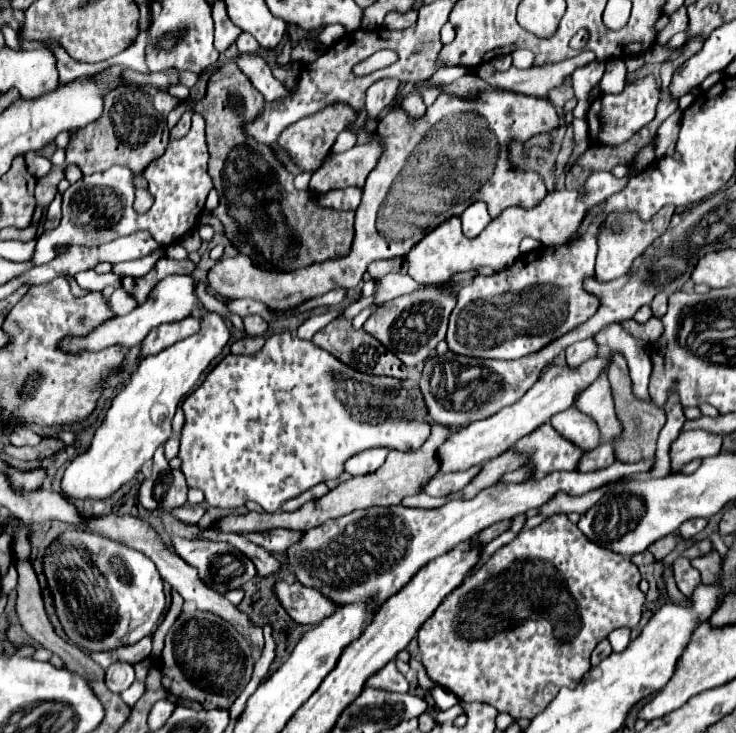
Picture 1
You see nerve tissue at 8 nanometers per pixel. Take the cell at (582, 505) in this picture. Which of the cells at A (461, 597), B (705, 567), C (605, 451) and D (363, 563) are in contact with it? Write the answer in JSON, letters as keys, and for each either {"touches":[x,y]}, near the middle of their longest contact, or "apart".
{"A":{"touches":[557,513]},"B":"apart","C":"apart","D":{"touches":[572,496]}}

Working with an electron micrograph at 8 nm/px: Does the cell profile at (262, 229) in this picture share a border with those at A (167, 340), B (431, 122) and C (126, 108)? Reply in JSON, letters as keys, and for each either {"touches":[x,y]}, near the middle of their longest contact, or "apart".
{"A":"apart","B":{"touches":[308,265]},"C":{"touches":[167,116]}}

